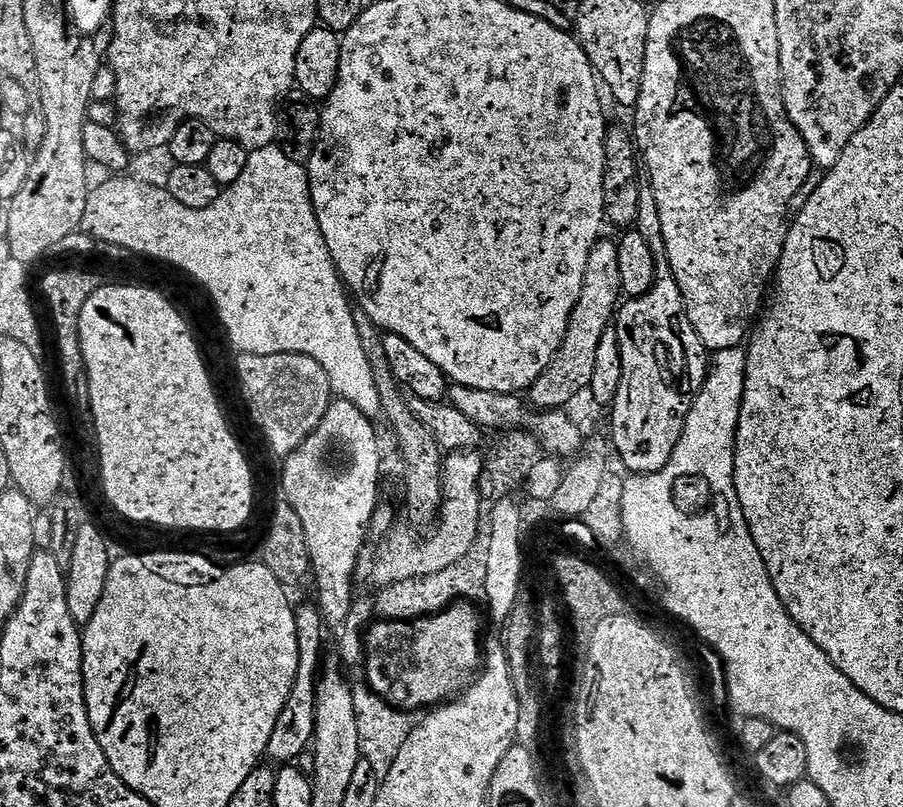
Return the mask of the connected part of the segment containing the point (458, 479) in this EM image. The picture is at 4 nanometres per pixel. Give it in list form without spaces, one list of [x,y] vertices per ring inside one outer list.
[[[473,450],[454,452],[443,457],[443,511],[437,521],[435,530],[432,532],[435,532],[432,536],[421,534],[403,521],[398,522],[398,516],[394,509],[384,508],[385,506],[377,507],[372,516],[370,529],[372,547],[374,546],[374,548],[372,550],[370,546],[365,547],[362,555],[359,556],[358,566],[356,567],[355,581],[359,585],[362,583],[372,588],[372,590],[379,590],[409,578],[442,572],[448,566],[456,564],[464,556],[473,553],[478,532],[480,530],[481,533],[482,530],[482,524],[480,528],[480,502],[482,503],[480,478],[484,473],[486,460],[485,457],[482,458],[479,454],[479,451]]]

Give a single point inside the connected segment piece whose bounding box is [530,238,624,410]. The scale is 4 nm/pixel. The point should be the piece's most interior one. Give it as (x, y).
(571, 371)

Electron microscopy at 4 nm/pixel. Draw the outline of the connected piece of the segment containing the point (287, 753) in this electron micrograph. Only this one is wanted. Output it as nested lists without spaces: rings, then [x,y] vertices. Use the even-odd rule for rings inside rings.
[[[312,603],[295,607],[295,628],[298,630],[299,668],[291,688],[290,698],[283,707],[282,714],[275,723],[274,733],[270,736],[267,757],[278,764],[290,764],[309,749],[316,732],[316,682],[320,673],[320,652],[324,644],[326,624],[323,613]]]

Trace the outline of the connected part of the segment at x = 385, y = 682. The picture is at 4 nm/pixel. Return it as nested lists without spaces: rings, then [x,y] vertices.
[[[455,602],[441,609],[440,612],[435,612],[431,616],[418,617],[416,620],[390,620],[380,618],[369,624],[366,631],[363,633],[365,670],[367,672],[366,681],[368,687],[392,708],[399,709],[401,712],[407,712],[409,714],[416,714],[419,708],[431,710],[463,692],[464,689],[468,687],[473,677],[477,675],[478,667],[476,668],[476,666],[479,662],[481,665],[482,662],[482,656],[480,660],[480,612],[475,606],[477,605],[472,602]]]

